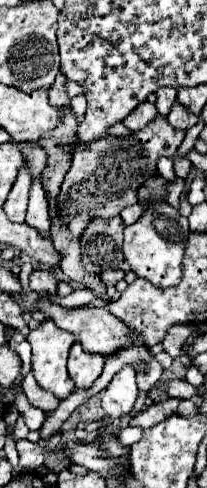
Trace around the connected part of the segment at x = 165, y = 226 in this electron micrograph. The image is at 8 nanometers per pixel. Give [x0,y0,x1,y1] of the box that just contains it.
[123,204,189,288]

